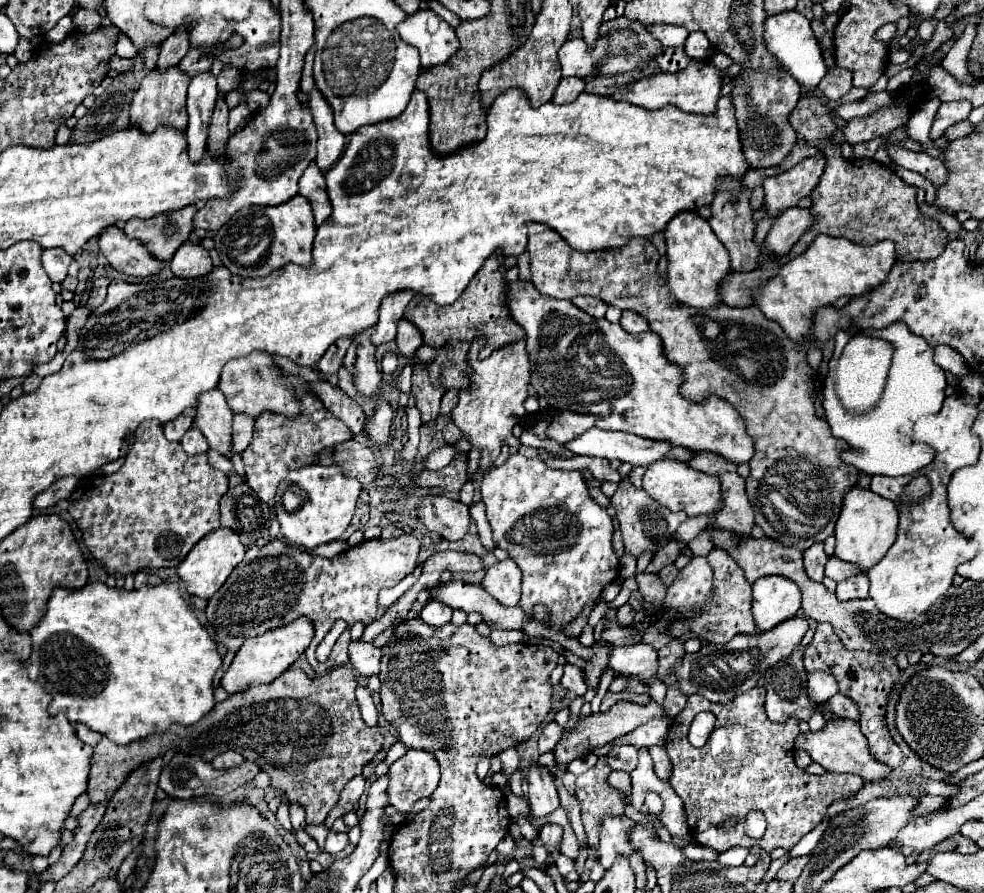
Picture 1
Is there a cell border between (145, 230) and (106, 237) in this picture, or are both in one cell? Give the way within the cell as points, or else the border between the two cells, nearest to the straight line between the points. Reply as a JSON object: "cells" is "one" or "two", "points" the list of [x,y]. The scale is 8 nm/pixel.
{"cells":"two","points":[[124,230],[129,238],[140,240],[153,258],[157,258],[157,260],[168,265]]}

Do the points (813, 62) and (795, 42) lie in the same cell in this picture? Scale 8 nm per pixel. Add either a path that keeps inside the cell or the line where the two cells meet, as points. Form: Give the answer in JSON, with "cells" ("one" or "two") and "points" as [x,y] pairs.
{"cells":"one","points":[[803,52]]}

